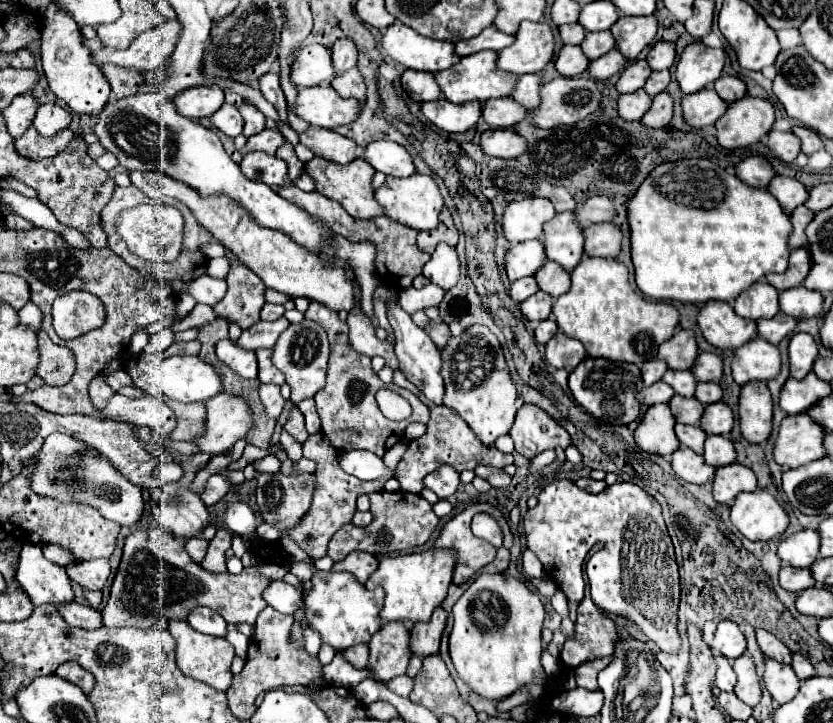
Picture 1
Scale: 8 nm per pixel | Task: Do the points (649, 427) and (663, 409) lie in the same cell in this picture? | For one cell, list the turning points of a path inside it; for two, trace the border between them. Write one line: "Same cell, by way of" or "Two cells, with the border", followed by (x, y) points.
Same cell, by way of (659, 420)

